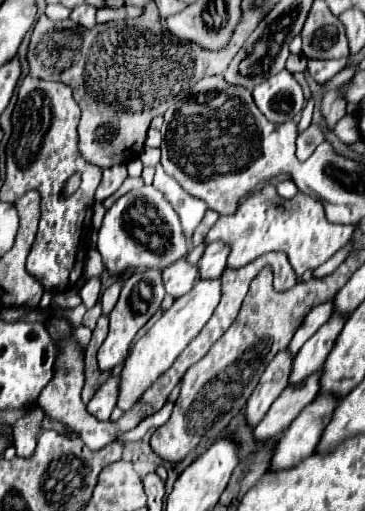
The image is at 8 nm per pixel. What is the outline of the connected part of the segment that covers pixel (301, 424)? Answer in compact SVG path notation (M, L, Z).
M318 395L310 405L306 405L276 443L270 469L290 469L298 461L310 457L332 417L334 407L336 399L332 395Z

